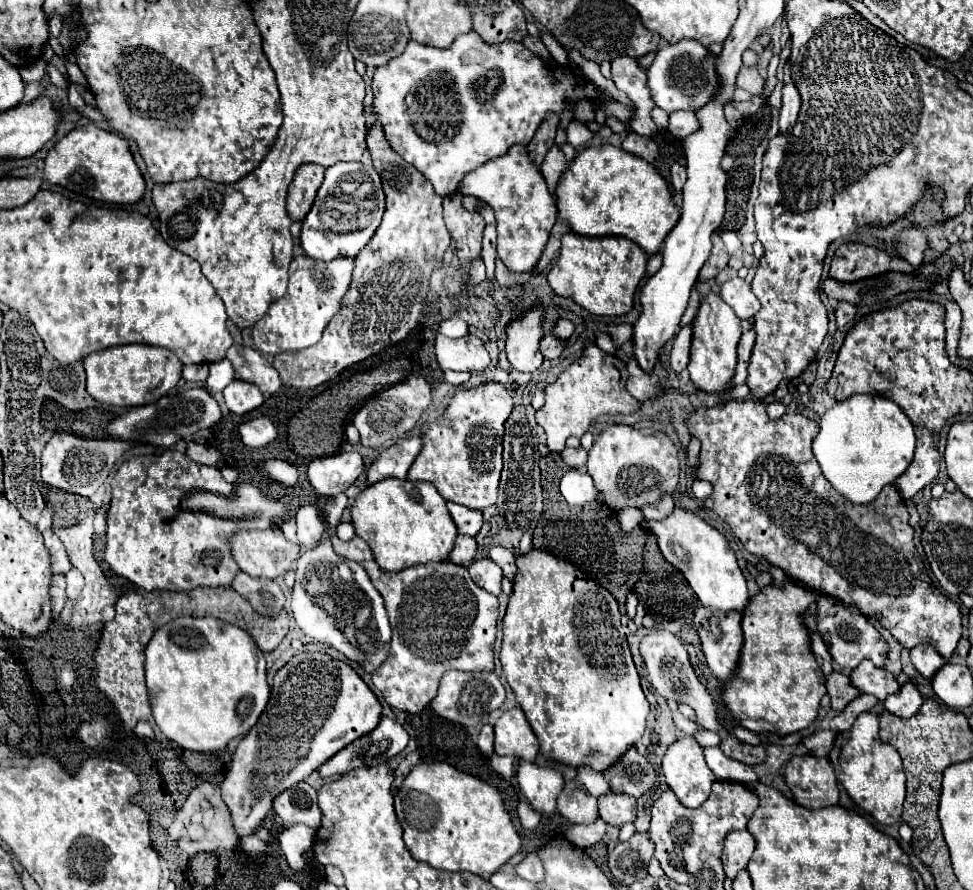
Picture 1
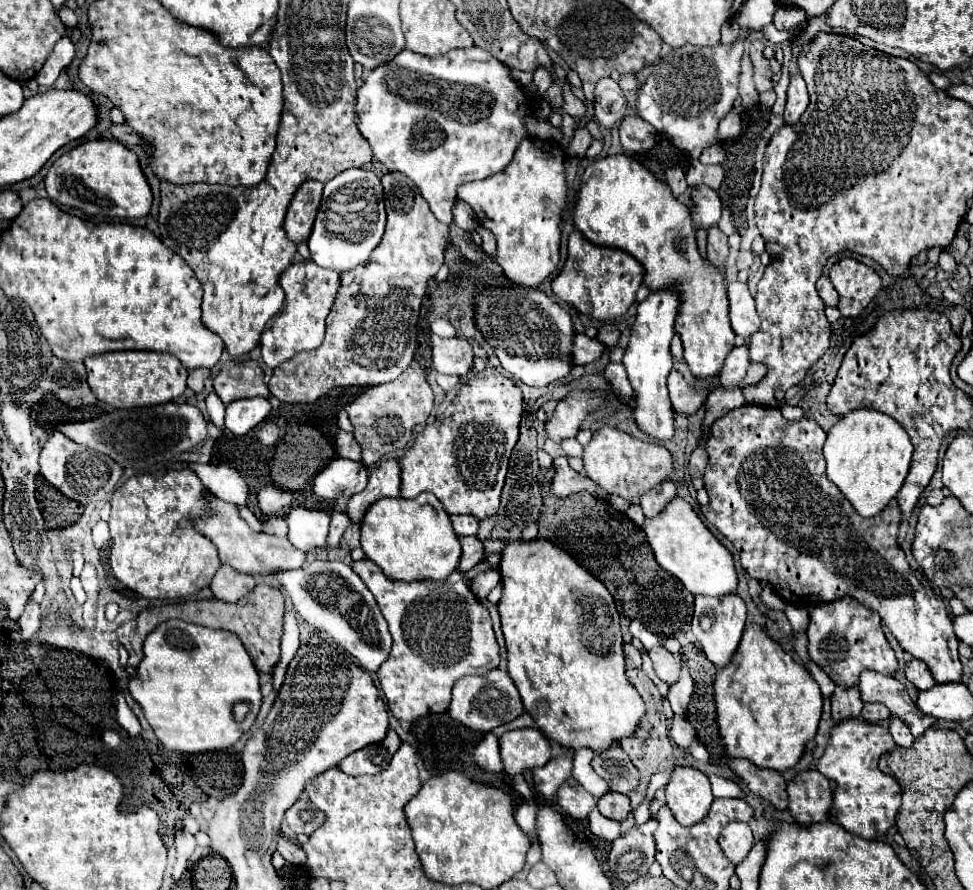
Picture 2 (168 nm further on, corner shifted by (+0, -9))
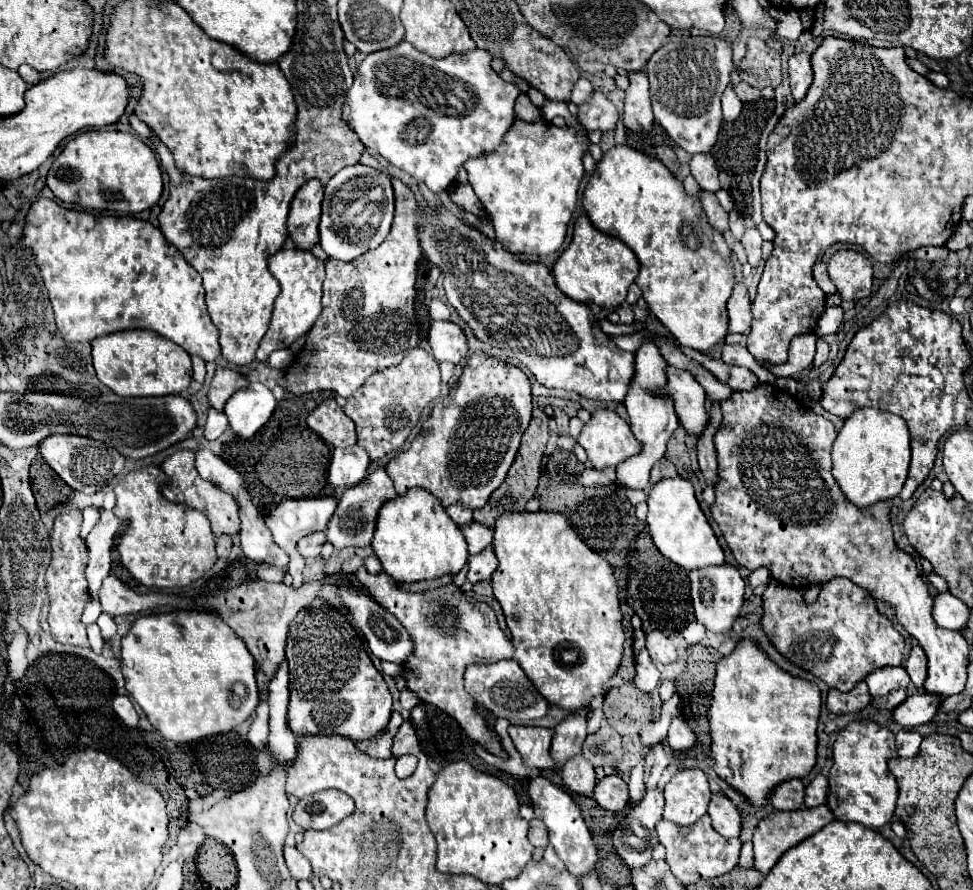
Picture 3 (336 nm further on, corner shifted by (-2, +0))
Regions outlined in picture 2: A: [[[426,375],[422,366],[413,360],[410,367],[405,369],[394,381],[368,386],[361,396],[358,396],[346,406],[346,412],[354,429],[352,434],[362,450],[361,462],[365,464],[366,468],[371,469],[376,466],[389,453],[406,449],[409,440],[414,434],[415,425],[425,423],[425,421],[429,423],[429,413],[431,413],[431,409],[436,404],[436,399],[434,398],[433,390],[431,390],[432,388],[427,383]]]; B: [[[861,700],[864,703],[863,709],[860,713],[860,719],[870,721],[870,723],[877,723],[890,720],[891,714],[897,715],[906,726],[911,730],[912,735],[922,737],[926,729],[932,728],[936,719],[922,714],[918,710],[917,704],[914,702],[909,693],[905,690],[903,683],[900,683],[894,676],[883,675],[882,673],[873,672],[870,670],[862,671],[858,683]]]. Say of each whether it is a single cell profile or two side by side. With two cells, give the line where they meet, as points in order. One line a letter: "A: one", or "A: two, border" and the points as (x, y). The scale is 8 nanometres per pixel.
A: one
B: two, border (864, 703), (880, 702), (891, 713)

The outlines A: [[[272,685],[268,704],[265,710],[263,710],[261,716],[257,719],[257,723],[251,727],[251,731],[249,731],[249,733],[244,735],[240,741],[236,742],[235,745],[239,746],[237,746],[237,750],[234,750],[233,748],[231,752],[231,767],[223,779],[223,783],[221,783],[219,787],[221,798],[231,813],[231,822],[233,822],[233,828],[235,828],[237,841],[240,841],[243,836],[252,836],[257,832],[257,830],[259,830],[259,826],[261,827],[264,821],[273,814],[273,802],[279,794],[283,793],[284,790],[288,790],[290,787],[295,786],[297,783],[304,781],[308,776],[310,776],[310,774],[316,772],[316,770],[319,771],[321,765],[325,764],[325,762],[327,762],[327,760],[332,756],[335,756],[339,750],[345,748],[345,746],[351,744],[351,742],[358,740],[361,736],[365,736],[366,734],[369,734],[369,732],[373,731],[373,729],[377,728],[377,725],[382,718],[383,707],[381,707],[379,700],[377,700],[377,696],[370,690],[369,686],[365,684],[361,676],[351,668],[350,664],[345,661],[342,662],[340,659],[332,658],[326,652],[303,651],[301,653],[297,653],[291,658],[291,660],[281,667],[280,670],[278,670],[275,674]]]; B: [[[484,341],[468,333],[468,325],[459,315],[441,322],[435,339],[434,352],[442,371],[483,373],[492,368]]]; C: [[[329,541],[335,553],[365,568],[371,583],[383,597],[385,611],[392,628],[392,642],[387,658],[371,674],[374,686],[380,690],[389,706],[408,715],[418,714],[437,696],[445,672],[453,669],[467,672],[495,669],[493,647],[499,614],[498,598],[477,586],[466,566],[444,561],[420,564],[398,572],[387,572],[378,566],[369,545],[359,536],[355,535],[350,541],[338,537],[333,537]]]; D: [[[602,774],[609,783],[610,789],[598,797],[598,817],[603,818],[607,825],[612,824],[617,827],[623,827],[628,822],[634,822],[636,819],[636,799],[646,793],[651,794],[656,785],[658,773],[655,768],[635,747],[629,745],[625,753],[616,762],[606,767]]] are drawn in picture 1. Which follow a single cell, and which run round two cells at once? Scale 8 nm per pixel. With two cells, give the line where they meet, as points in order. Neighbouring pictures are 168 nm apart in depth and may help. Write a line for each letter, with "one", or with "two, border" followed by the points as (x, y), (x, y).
A: one
B: two, border (438, 333), (453, 338), (468, 333)
C: one
D: two, border (609, 789), (618, 793), (629, 793), (635, 799)

